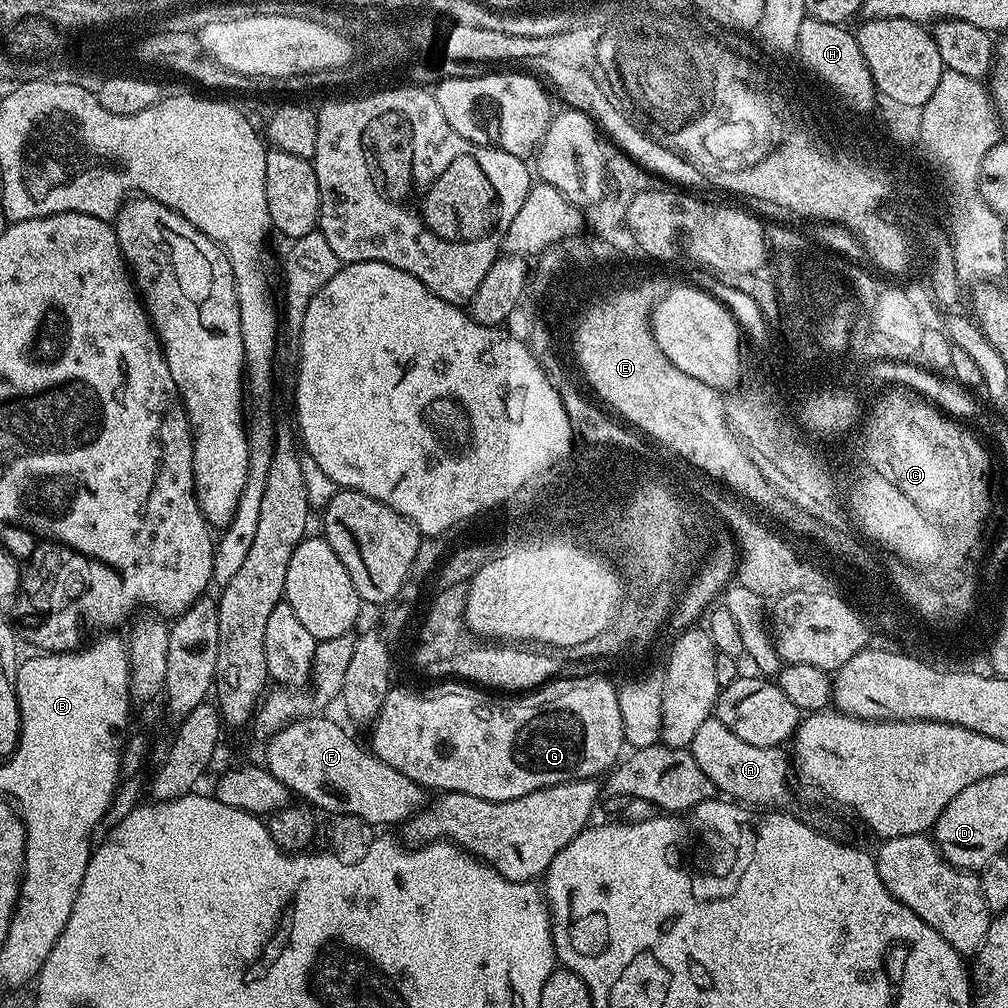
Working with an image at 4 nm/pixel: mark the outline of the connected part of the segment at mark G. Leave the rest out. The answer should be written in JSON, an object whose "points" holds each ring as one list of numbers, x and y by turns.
{"points":[[572,676,569,680,553,679,551,682,523,694,493,694,479,686,467,682,452,682,449,688,436,688,433,692,411,692,408,688,393,686,386,694,386,702,382,702,382,710,376,715,371,725,372,744,370,751,386,766,394,766,398,774,418,782,425,790,437,788,437,793,457,792,458,794,474,794,474,798,486,798,490,802,506,802,514,798,522,798,534,790,549,788,555,784,565,784,571,780,590,780,605,775,621,759,625,751,624,731,622,730,622,713,618,710,618,688,614,683,603,680,600,676]]}

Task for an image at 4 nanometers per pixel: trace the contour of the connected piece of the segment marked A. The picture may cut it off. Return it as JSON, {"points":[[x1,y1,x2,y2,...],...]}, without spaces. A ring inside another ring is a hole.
{"points":[[713,718,702,722,698,734,694,734,690,751,706,778,714,782,717,793,733,801,745,806,780,806,788,796,790,756,783,747,750,746,750,742,742,742,730,726]]}

